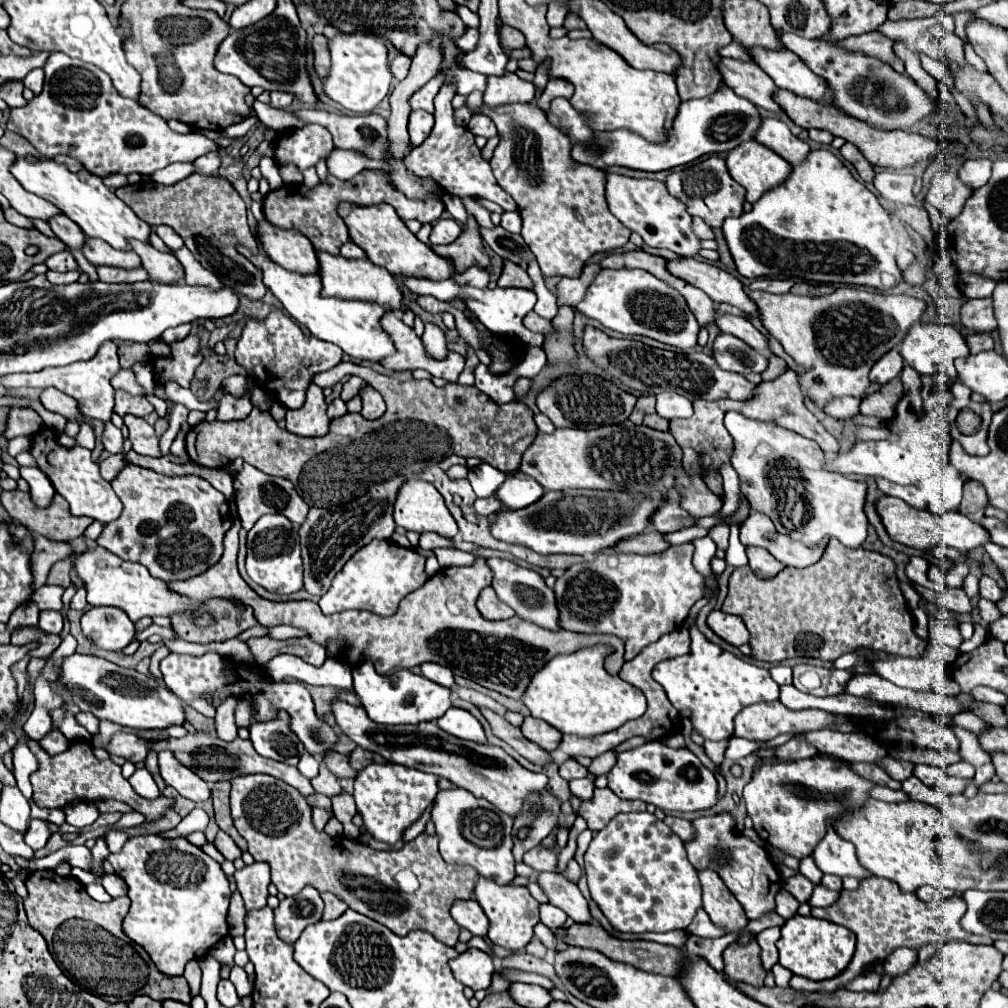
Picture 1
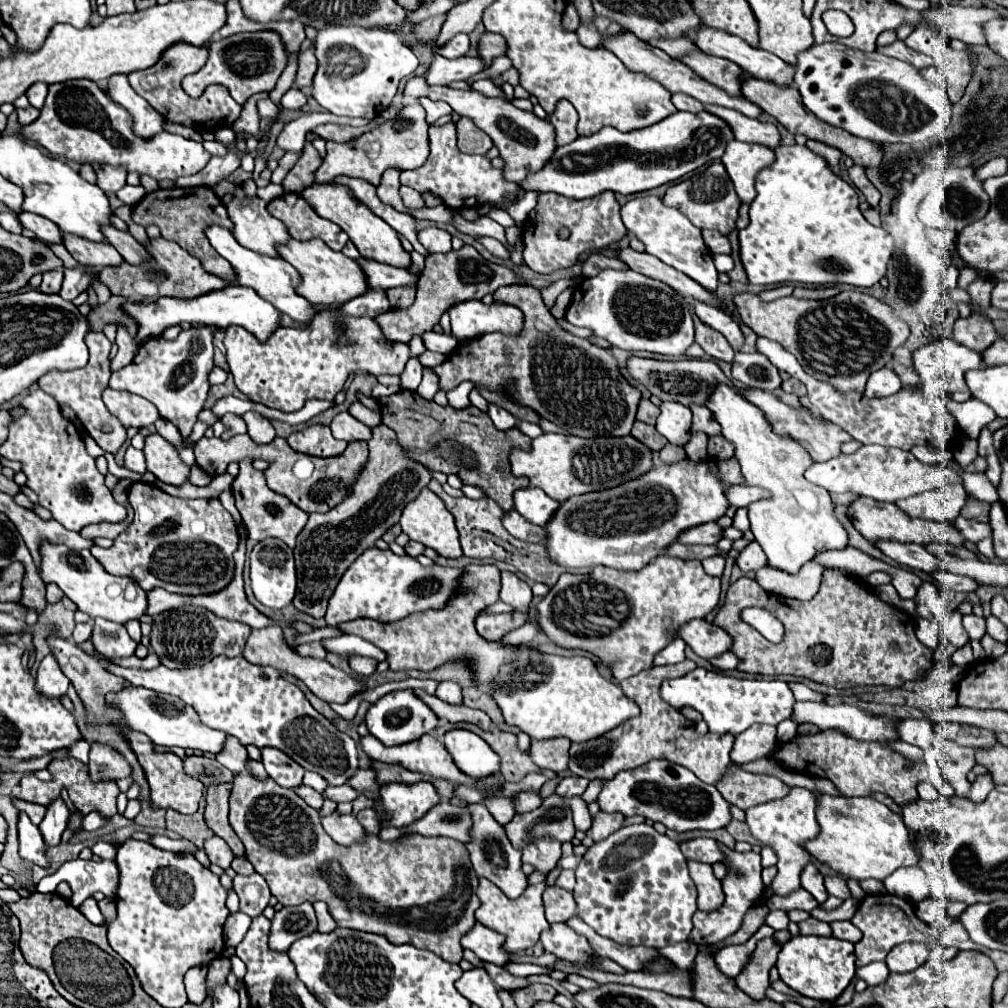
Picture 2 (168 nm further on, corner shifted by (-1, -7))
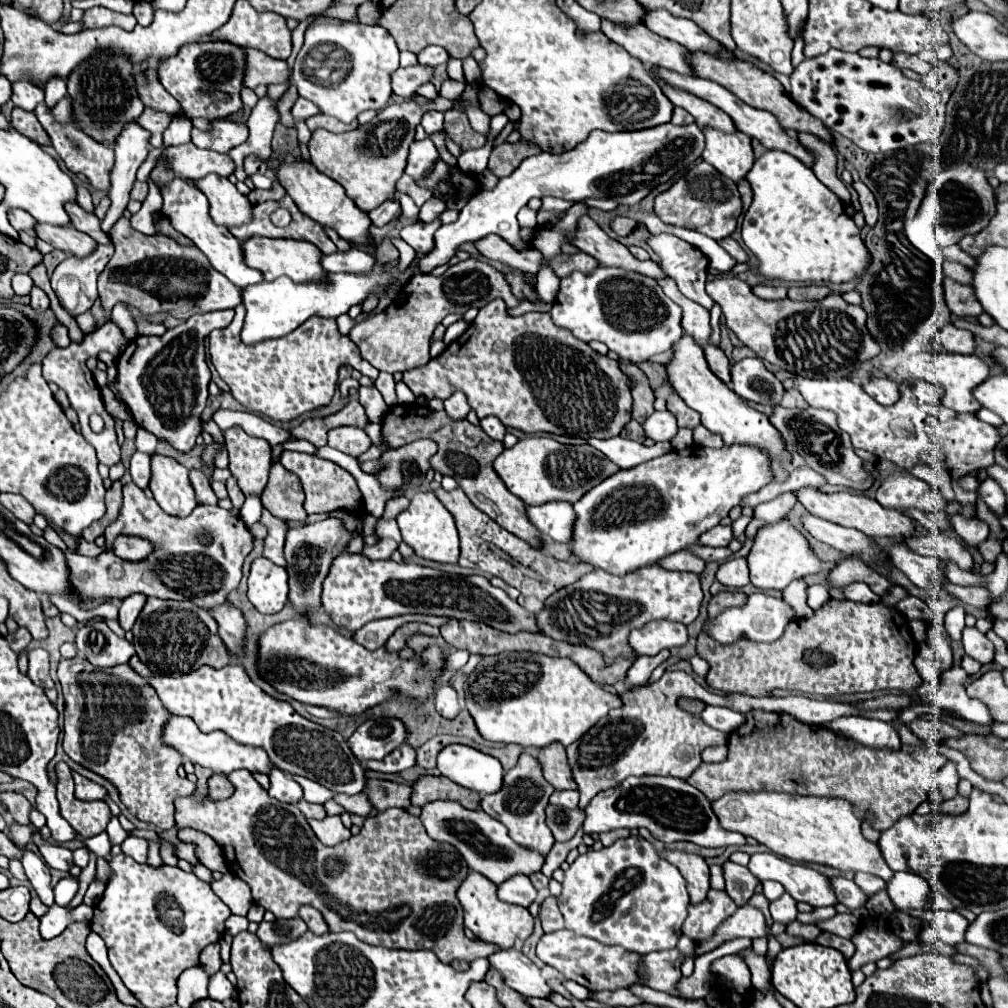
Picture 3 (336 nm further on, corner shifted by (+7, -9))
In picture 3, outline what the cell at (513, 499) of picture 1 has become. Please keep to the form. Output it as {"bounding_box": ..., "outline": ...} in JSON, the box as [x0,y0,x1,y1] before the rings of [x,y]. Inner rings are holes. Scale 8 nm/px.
{"bounding_box":[530,502,576,544],"outline":[[[546,502],[540,506],[530,506],[530,522],[548,538],[560,544],[570,544],[574,534],[576,514],[570,502]]]}

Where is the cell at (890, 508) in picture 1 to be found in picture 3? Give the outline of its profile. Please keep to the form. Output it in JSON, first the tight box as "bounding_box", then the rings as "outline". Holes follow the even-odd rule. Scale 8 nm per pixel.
{"bounding_box":[794,488,914,538],"outline":[[[802,488],[798,492],[794,492],[796,500],[814,516],[820,516],[828,522],[840,524],[840,526],[848,526],[848,528],[856,528],[860,532],[864,532],[866,536],[894,536],[894,538],[908,538],[914,532],[912,520],[906,518],[906,514],[902,514],[900,510],[892,510],[892,508],[884,508],[880,506],[874,498],[866,496],[866,494],[854,494],[854,492],[822,492],[820,488]]]}

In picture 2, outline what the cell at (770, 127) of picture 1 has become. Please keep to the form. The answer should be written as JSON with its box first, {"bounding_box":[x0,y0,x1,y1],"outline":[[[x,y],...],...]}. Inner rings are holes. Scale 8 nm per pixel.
{"bounding_box":[706,108,780,150],"outline":[[[706,108],[706,110],[720,116],[722,120],[726,120],[730,124],[730,128],[734,128],[734,136],[740,142],[762,144],[762,146],[768,146],[772,150],[776,150],[780,146],[780,132],[770,122],[742,116],[740,112],[730,110],[730,108]]]}

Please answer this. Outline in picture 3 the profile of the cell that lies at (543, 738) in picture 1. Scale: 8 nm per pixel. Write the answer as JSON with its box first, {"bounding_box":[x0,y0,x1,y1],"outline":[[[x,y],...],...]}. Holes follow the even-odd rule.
{"bounding_box":[538,746,576,790],"outline":[[[548,746],[548,750],[540,750],[538,760],[542,764],[544,778],[556,788],[556,790],[576,790],[576,782],[572,776],[572,770],[568,766],[566,750],[564,746]]]}

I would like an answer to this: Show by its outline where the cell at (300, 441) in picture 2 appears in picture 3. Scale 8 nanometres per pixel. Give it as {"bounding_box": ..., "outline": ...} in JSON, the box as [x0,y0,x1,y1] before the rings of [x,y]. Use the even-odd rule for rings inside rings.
{"bounding_box":[280,452,362,514],"outline":[[[282,452],[280,464],[300,478],[306,494],[306,500],[304,500],[306,514],[320,514],[320,512],[332,512],[332,510],[356,512],[362,508],[362,492],[358,490],[354,476],[344,468],[340,468],[338,464],[318,456],[302,454],[302,452]]]}

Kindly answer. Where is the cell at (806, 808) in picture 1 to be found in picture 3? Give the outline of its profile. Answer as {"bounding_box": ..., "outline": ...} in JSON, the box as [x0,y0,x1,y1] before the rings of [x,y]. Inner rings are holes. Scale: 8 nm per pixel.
{"bounding_box":[762,882,784,900],"outline":[[[762,882],[762,894],[768,900],[776,900],[784,894],[784,890],[782,890],[782,886],[778,886],[778,882]]]}

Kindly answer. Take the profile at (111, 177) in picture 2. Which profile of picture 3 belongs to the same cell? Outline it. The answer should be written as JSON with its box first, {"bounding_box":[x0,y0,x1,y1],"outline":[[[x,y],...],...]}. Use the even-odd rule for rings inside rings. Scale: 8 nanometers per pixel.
{"bounding_box":[34,102,114,190],"outline":[[[40,102],[40,104],[34,108],[34,114],[36,114],[38,122],[42,124],[42,128],[46,130],[46,134],[50,136],[52,146],[54,146],[54,150],[58,152],[58,156],[64,160],[66,168],[68,168],[70,172],[74,172],[74,174],[84,174],[94,188],[98,188],[98,190],[108,190],[108,186],[110,186],[110,178],[108,178],[108,176],[110,176],[110,166],[114,166],[114,152],[112,152],[112,148],[94,142],[90,136],[82,134],[82,132],[80,132],[78,128],[74,128],[74,126],[66,126],[66,124],[56,122],[54,116],[50,114],[50,108],[48,108],[44,102]]]}

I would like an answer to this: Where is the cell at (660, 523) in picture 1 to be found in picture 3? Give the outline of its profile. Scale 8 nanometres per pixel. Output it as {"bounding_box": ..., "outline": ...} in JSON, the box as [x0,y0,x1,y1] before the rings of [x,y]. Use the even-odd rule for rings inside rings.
{"bounding_box":[700,526,734,546],"outline":[[[714,526],[712,530],[708,530],[706,534],[702,534],[700,538],[700,544],[702,546],[728,546],[730,540],[734,538],[734,532],[732,532],[732,526]]]}

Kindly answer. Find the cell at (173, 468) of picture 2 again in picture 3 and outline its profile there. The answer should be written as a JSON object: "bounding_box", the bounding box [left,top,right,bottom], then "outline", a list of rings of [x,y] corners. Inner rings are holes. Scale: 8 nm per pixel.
{"bounding_box":[150,454,196,516],"outline":[[[154,454],[154,478],[150,490],[160,508],[170,516],[188,516],[196,506],[196,494],[188,480],[188,470],[172,458]]]}

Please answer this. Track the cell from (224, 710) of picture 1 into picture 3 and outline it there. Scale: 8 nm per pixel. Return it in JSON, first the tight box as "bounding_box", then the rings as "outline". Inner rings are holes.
{"bounding_box":[176,770,500,964],"outline":[[[236,770],[228,778],[236,786],[236,792],[228,800],[198,800],[196,792],[184,798],[176,798],[176,828],[192,828],[208,834],[222,848],[228,870],[242,878],[250,886],[254,902],[264,910],[270,910],[276,918],[296,918],[298,906],[310,904],[322,912],[332,932],[354,932],[362,942],[372,946],[432,950],[446,964],[456,958],[468,962],[476,958],[488,958],[500,950],[498,946],[474,942],[464,936],[462,908],[458,906],[456,890],[462,884],[460,878],[464,880],[468,874],[466,860],[448,842],[430,838],[418,816],[412,816],[400,808],[378,812],[368,816],[360,834],[328,848],[318,842],[304,814],[294,804],[274,802],[274,798],[268,796],[268,792],[254,780],[250,772]]]}

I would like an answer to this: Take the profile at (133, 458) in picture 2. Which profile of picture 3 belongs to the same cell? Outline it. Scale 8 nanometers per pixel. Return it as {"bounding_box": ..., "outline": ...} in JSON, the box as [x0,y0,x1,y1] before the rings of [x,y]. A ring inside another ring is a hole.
{"bounding_box":[130,452,152,490],"outline":[[[136,452],[132,456],[132,460],[130,460],[132,480],[142,490],[146,490],[148,488],[148,482],[150,482],[150,460],[152,460],[152,454],[144,454],[144,452]]]}

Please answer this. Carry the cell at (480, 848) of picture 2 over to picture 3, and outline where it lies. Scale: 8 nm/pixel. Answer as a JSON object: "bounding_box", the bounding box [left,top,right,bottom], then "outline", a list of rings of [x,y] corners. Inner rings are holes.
{"bounding_box":[498,876,538,908],"outline":[[[514,876],[514,878],[508,878],[506,882],[502,882],[502,886],[498,886],[498,898],[508,904],[530,908],[530,904],[536,900],[536,896],[538,896],[538,892],[532,886],[530,878]]]}

